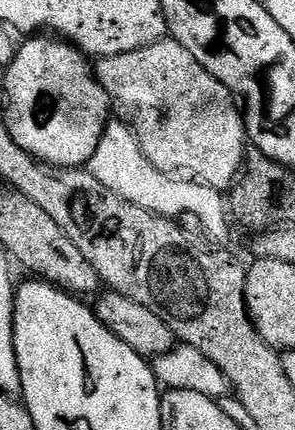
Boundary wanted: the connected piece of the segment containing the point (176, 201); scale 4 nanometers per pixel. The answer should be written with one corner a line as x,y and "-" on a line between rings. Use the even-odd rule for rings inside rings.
121,121
107,123
106,131
100,137
100,145
96,145
96,153
92,153
88,170
97,186
111,190
140,209
161,217
195,215
202,222
203,229
218,242
215,244
226,245
224,243
230,239
231,220
228,218
228,203
223,192
195,183
172,181
172,177
160,173
160,169
156,169
156,165
144,157
144,149
134,136
134,130

